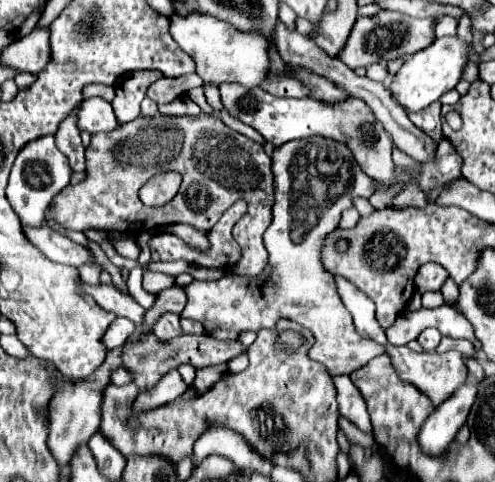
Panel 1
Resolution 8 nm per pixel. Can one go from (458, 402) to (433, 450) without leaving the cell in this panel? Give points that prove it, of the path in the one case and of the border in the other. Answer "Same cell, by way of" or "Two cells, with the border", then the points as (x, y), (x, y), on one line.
Same cell, by way of (440, 424)

